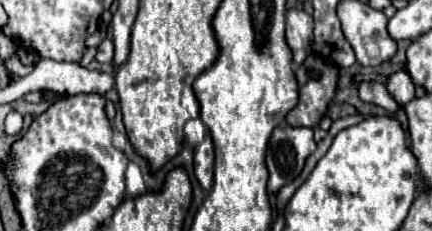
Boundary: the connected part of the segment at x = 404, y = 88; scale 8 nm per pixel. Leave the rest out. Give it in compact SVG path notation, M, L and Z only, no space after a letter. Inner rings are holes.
M396 72L396 74L392 74L388 78L386 88L388 88L388 92L392 94L392 98L400 106L408 104L408 100L414 98L414 82L412 82L412 78L410 78L408 72Z

